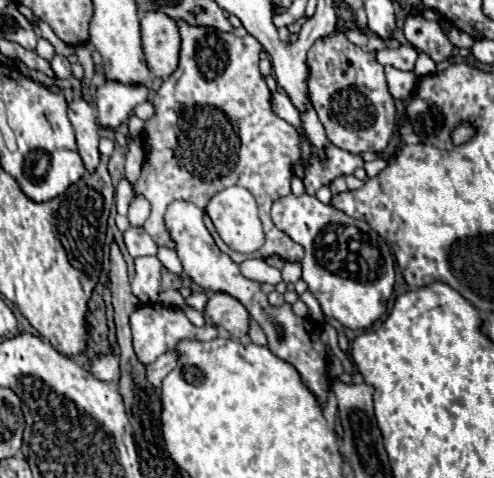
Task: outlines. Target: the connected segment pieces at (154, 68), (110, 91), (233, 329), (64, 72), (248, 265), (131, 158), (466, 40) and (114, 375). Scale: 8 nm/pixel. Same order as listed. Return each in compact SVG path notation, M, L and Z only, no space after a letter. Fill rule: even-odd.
M146 13L140 21L146 63L156 77L170 77L180 61L180 29L164 13Z
M106 81L96 91L96 107L98 107L98 121L102 127L116 129L122 121L126 121L132 109L148 99L148 87L126 85L116 81Z
M212 293L206 305L206 315L216 327L224 327L232 339L240 339L248 333L250 315L240 301L226 293Z
M54 55L54 59L50 61L50 67L54 71L54 75L58 79L68 79L72 77L72 67L70 67L70 61L66 57L60 57L60 55Z
M246 259L244 263L240 263L240 271L244 277L256 281L256 283L280 283L280 271L270 267L264 259Z
M132 139L126 147L126 179L130 183L136 183L140 177L140 169L144 163L144 145L138 139Z
M452 27L452 29L450 29L448 39L450 39L456 47L468 47L468 49L470 49L470 47L474 45L474 39L472 39L468 33L464 33L464 31L456 29L456 27Z
M108 355L108 357L96 357L90 363L90 373L102 381L118 381L120 369L118 369L118 357Z

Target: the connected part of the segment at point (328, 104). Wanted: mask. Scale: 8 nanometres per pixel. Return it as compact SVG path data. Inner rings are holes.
M336 33L324 39L318 39L312 45L312 49L308 51L308 65L312 73L308 81L308 93L322 125L326 127L328 139L350 153L364 153L364 151L382 153L396 133L396 105L386 87L384 67L376 61L374 53L352 45L344 37L344 33Z

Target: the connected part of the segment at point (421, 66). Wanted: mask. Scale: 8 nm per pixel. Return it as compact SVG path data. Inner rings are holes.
M424 53L418 55L416 69L414 69L414 73L416 73L418 77L424 77L425 75L436 73L436 70L436 63L432 61L428 55L424 55Z

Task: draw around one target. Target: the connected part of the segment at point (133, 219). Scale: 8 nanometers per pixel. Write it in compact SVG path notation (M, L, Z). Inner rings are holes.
M136 197L128 208L128 219L131 226L140 227L150 214L150 203L144 197Z

